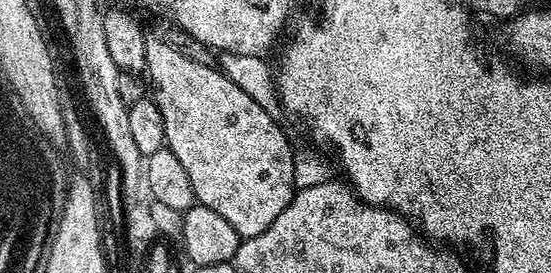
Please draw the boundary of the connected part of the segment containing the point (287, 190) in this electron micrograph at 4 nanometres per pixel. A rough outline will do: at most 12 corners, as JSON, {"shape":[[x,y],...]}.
{"shape":[[156,36],[144,74],[197,205],[241,239],[296,193],[279,119]]}

